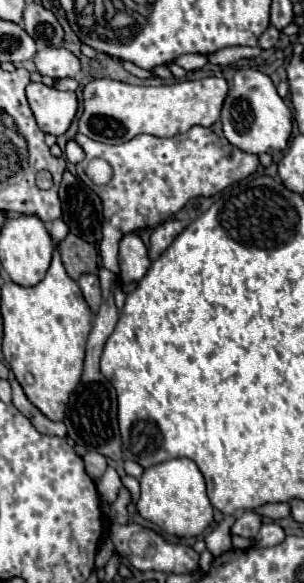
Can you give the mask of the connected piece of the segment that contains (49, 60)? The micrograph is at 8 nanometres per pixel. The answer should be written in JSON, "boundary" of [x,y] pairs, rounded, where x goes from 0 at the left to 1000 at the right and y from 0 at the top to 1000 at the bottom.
{"boundary":[[[148,81],[122,87],[115,94],[115,115],[135,129],[161,129],[174,136],[214,136],[214,132],[247,132],[266,118],[260,101],[220,87],[220,84],[181,84],[181,81]]]}

